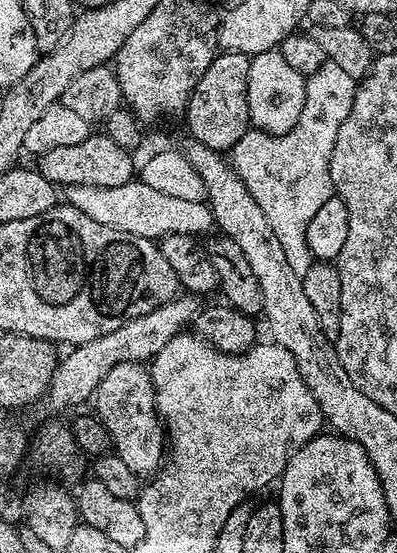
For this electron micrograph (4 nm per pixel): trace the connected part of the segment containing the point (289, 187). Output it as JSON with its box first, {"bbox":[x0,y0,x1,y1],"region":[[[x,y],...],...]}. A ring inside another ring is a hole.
{"bbox":[229,59,357,278],"region":[[[327,59],[317,74],[306,77],[305,106],[301,118],[282,134],[248,130],[229,150],[229,163],[239,176],[239,183],[261,206],[261,214],[269,222],[289,266],[301,278],[313,263],[307,231],[309,218],[333,194],[331,186],[331,155],[337,142],[341,122],[349,118],[357,80]]]}

